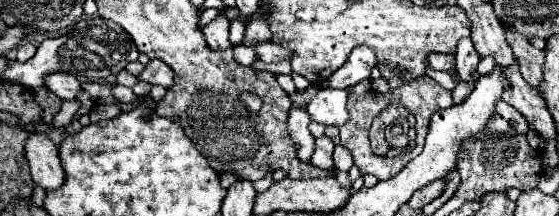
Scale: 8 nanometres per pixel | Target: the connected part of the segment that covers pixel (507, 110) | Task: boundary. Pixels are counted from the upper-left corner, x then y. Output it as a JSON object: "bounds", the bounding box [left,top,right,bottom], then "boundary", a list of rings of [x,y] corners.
{"bounds":[496,101,528,135],"boundary":[[[498,101],[496,113],[502,115],[502,117],[512,125],[512,129],[514,129],[516,133],[522,133],[522,135],[528,133],[528,121],[526,121],[526,117],[524,117],[520,111],[516,111],[512,105],[508,105],[506,101]]]}

